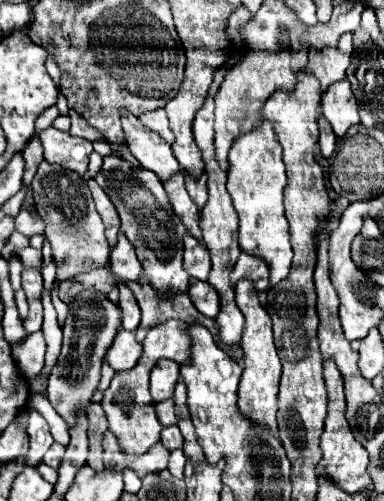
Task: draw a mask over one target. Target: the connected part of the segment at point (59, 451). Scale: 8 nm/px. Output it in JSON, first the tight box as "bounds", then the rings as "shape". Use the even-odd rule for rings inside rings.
{"bounds":[44,444,64,468],"shape":[[[52,444],[52,448],[44,456],[44,464],[50,466],[50,468],[58,468],[62,458],[64,458],[64,446],[62,444]]]}

